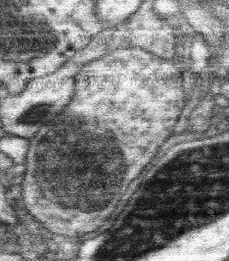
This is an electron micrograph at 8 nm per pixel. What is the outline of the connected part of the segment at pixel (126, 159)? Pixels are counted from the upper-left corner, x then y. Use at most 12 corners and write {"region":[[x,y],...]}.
{"region":[[141,48],[84,64],[30,138],[42,231],[103,226],[186,104]]}

